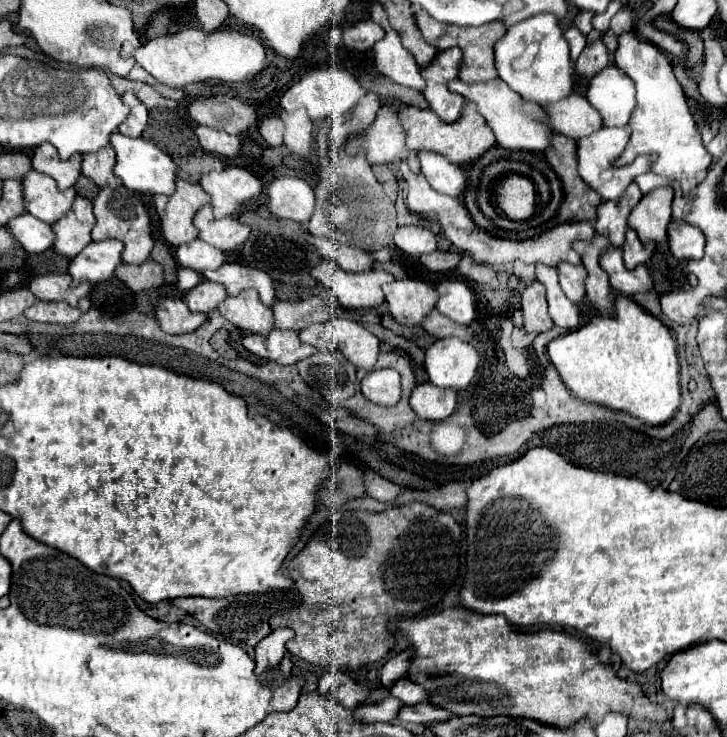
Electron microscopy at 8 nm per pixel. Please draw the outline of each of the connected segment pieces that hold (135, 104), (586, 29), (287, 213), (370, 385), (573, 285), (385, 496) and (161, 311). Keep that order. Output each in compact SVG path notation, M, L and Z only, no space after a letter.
M124 94L122 102L130 108L130 114L128 114L128 120L118 128L118 132L122 132L124 136L134 136L134 138L142 136L142 130L148 122L146 106L134 94Z
M580 10L574 20L574 25L584 35L588 35L588 33L593 29L591 23L593 15L594 15L593 12Z
M282 176L276 178L268 188L268 208L278 220L286 220L292 224L306 224L314 214L316 196L308 182L300 178Z
M392 368L372 370L360 382L362 394L378 406L394 406L400 400L400 374Z
M560 264L558 268L558 276L560 276L560 286L564 290L564 294L574 302L580 304L582 298L586 296L586 270L582 266L570 266L570 264Z
M364 470L364 488L366 488L366 494L378 502L394 502L396 496L400 494L400 486L388 482L386 478L380 478L378 474L370 472L370 470Z
M162 298L158 302L156 320L160 322L160 328L168 334L188 334L204 326L208 316L190 312L190 308L182 300Z

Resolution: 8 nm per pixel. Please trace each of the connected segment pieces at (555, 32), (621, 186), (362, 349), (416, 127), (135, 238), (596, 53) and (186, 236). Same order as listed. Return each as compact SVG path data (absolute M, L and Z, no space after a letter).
M536 14L514 26L496 42L498 76L524 100L542 108L572 94L574 64L570 60L568 42L558 28L558 18L552 14Z
M602 128L592 136L578 140L578 172L604 200L618 200L638 176L652 172L654 156L644 156L644 160L636 158L632 164L616 166L618 158L622 156L628 144L628 138L630 138L628 128Z
M332 318L324 324L324 332L328 334L330 342L350 360L356 368L372 370L380 352L378 338L368 332L362 324L344 318Z
M472 102L466 104L460 120L454 124L442 122L428 108L418 110L414 106L404 106L402 110L398 110L398 118L400 118L402 128L406 130L406 136L408 136L406 144L410 150L414 150L414 152L422 152L422 150L438 152L438 154L446 156L452 164L458 164L458 166L466 166L466 164L476 162L478 158L482 158L482 154L486 154L490 148L496 146L496 138L494 138L492 130L488 128L486 120L480 116L480 112L474 108Z
M102 188L98 196L94 198L94 214L96 214L96 226L92 230L92 240L108 240L108 238L118 238L124 242L124 252L122 260L126 264L142 264L150 258L154 240L152 240L152 230L150 230L150 216L138 196L128 190L128 188Z
M596 40L594 44L588 44L578 56L576 72L584 78L592 78L598 72L602 72L608 64L610 64L610 58L608 58L606 46L602 44L602 40Z
M178 178L176 192L170 196L154 196L154 204L162 222L164 238L178 248L198 238L194 216L198 208L210 204L210 194L204 192L200 184L190 184Z

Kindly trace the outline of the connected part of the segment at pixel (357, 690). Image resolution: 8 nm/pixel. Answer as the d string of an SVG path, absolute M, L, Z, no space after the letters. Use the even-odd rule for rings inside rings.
M334 670L334 672L328 672L328 674L324 674L320 678L318 694L326 696L328 700L338 700L344 708L354 710L358 704L362 704L366 700L368 688L366 686L358 686L348 676L348 672Z

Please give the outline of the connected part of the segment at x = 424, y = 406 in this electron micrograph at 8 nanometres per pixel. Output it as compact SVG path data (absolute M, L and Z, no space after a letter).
M420 384L410 396L410 406L422 420L444 422L456 408L456 392L442 390L434 384Z

